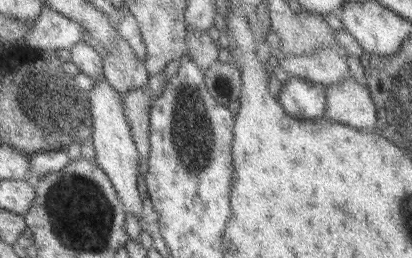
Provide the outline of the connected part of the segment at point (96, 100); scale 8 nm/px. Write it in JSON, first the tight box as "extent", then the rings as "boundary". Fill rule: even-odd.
{"extent":[86,76,144,218],"boundary":[[[103,76],[99,79],[93,79],[93,89],[86,95],[90,104],[92,120],[91,136],[95,152],[94,160],[109,177],[125,213],[141,218],[141,205],[143,210],[144,204],[142,201],[144,194],[140,192],[141,187],[139,187],[142,178],[140,174],[141,156],[135,147],[128,118],[125,116],[123,105],[121,105],[121,94],[117,93]]]}

